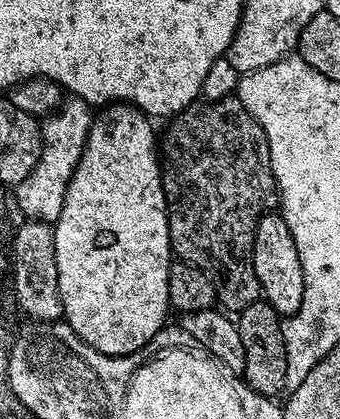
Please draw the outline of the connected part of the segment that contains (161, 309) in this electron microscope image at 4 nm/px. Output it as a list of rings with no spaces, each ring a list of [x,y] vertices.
[[[109,104],[104,107],[105,110],[101,115],[99,113],[92,119],[89,128],[89,134],[86,136],[84,148],[82,148],[81,159],[78,161],[77,167],[73,169],[73,174],[70,176],[69,184],[66,188],[65,203],[62,206],[62,212],[57,217],[56,223],[53,226],[53,239],[55,240],[55,260],[57,261],[57,271],[59,272],[59,296],[61,297],[61,309],[63,311],[64,321],[68,322],[70,328],[91,348],[98,351],[100,354],[109,354],[119,356],[119,354],[133,354],[136,350],[141,350],[157,333],[161,330],[161,325],[165,322],[165,317],[171,314],[169,304],[169,268],[171,265],[171,247],[169,244],[169,211],[165,205],[165,189],[161,186],[161,168],[162,163],[159,161],[159,142],[153,139],[154,123],[150,121],[144,110],[138,109],[133,104]]]

